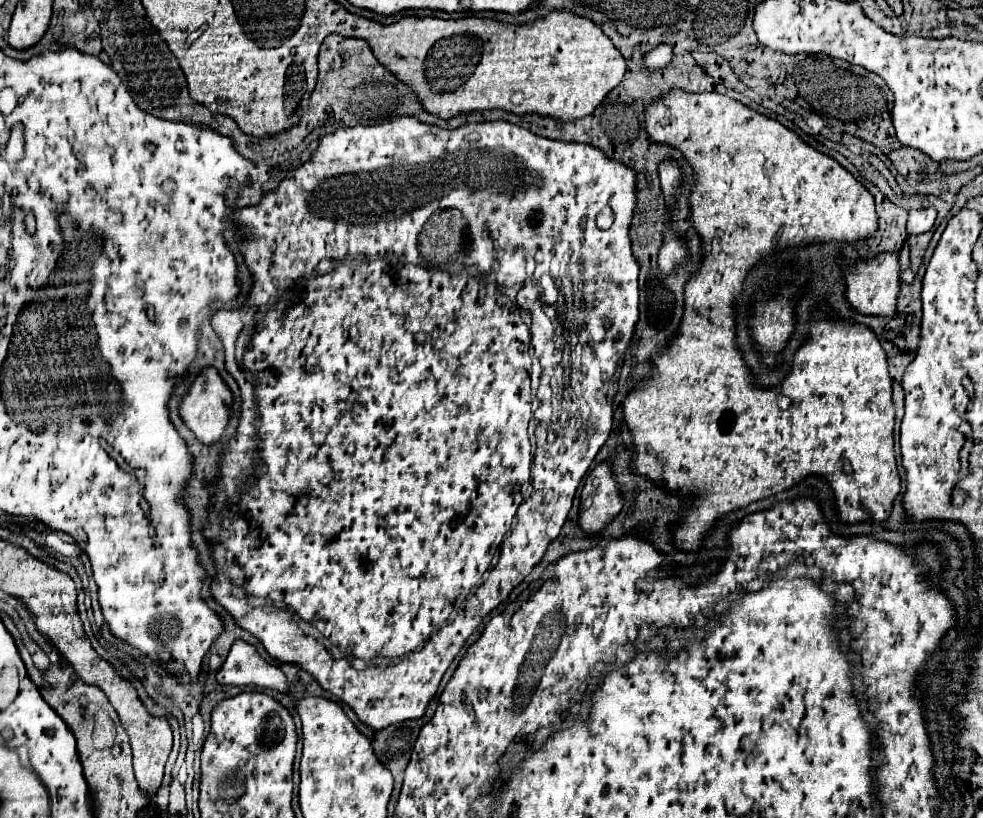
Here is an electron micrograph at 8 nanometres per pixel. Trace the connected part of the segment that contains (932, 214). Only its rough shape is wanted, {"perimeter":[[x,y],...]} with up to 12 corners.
{"perimeter":[[933,207],[909,211],[907,233],[921,235],[933,227]]}

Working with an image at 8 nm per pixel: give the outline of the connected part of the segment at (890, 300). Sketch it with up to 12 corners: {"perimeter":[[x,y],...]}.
{"perimeter":[[897,255],[859,263],[845,279],[857,311],[895,315]]}

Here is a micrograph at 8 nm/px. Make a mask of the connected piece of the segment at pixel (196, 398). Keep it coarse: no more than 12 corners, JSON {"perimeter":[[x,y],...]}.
{"perimeter":[[205,369],[179,413],[195,437],[211,447],[227,425],[233,393]]}

